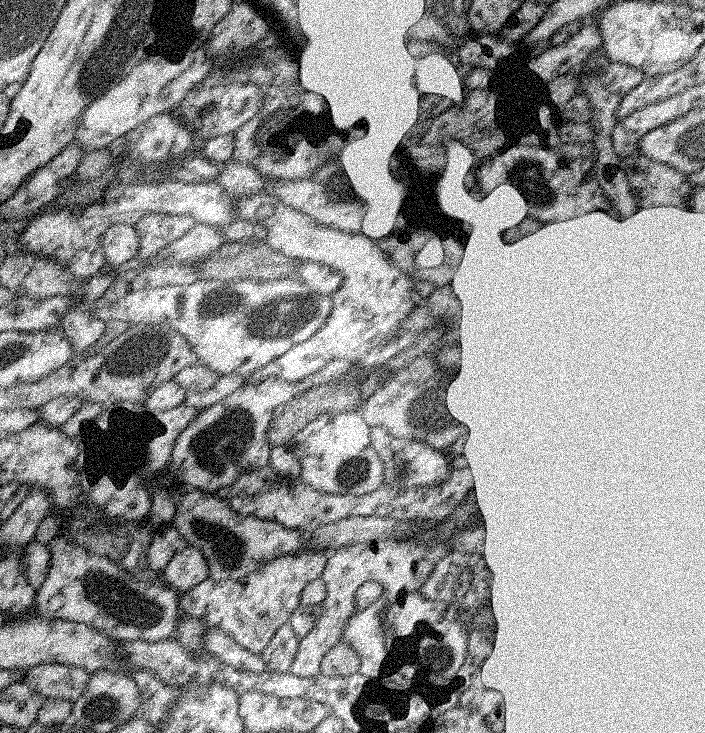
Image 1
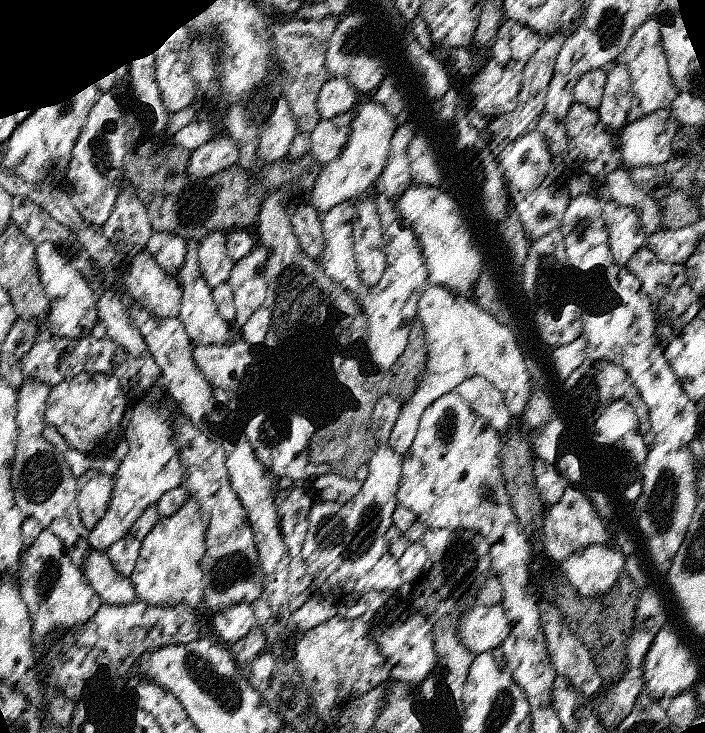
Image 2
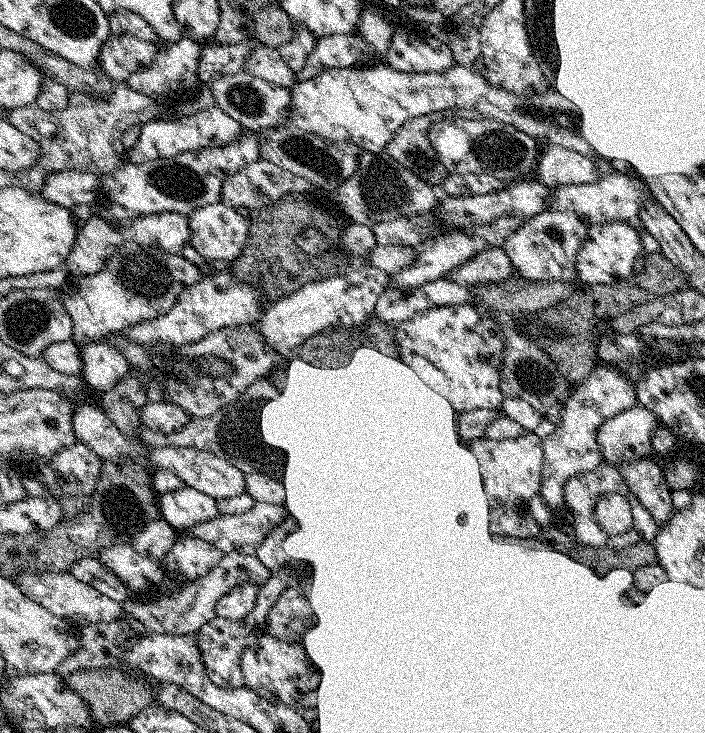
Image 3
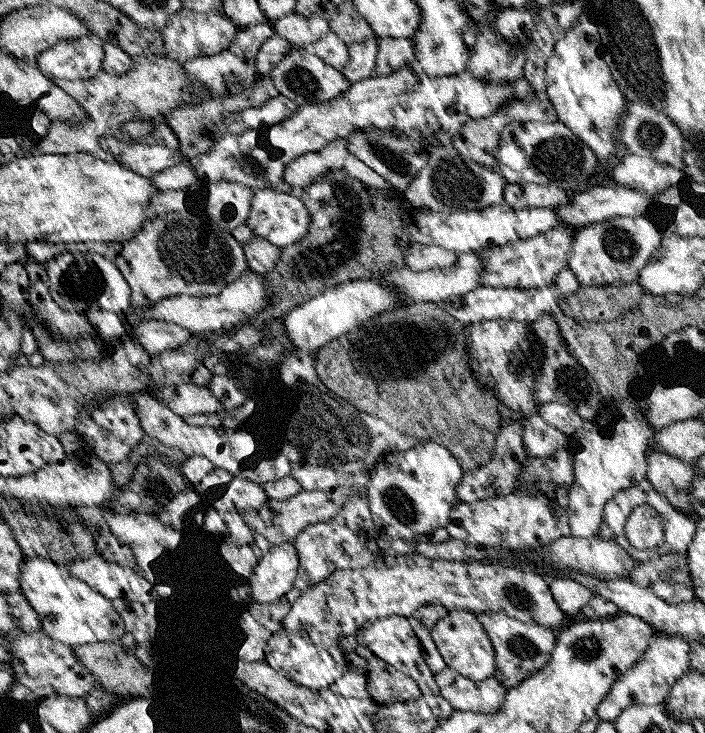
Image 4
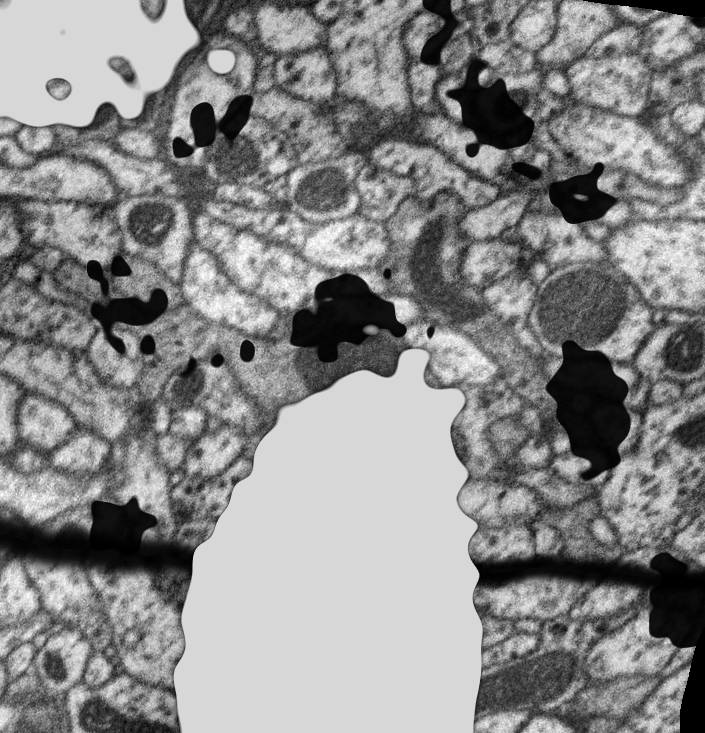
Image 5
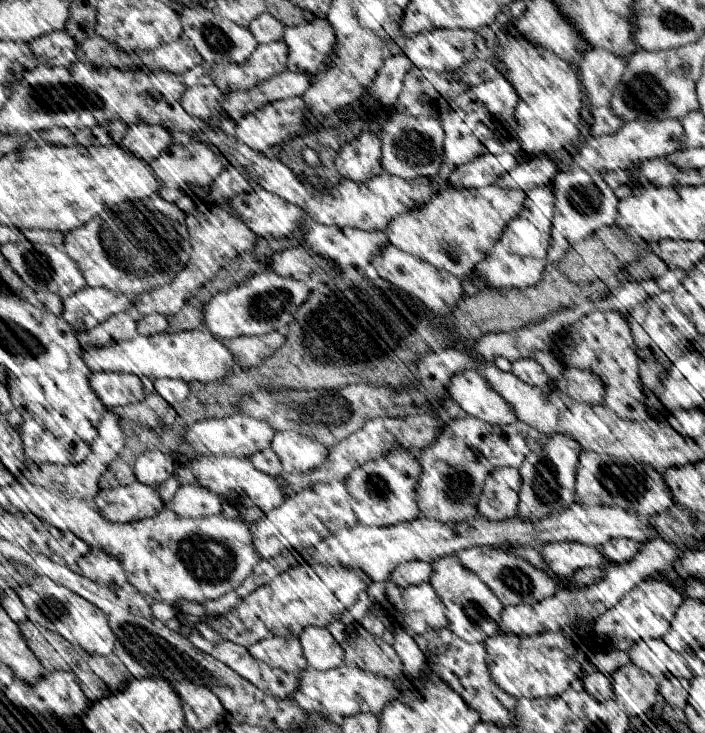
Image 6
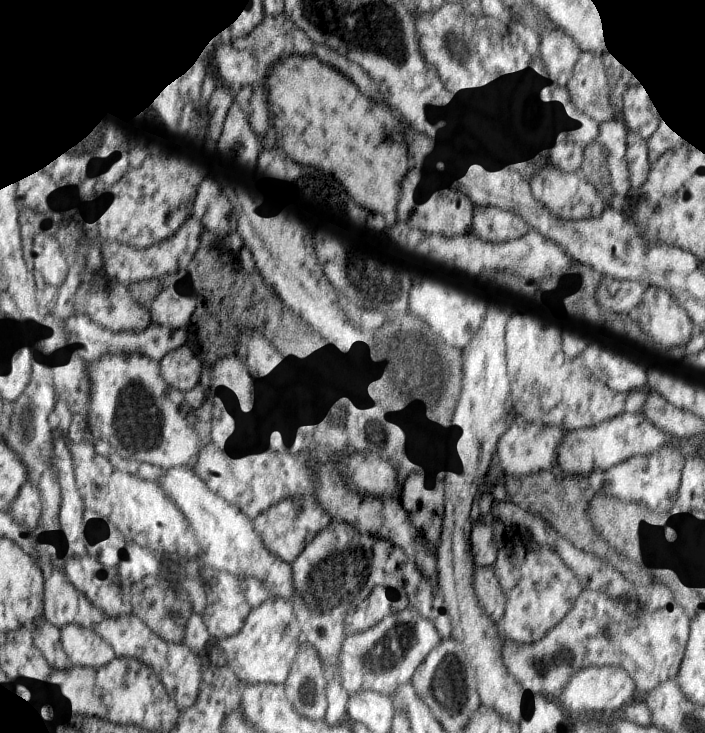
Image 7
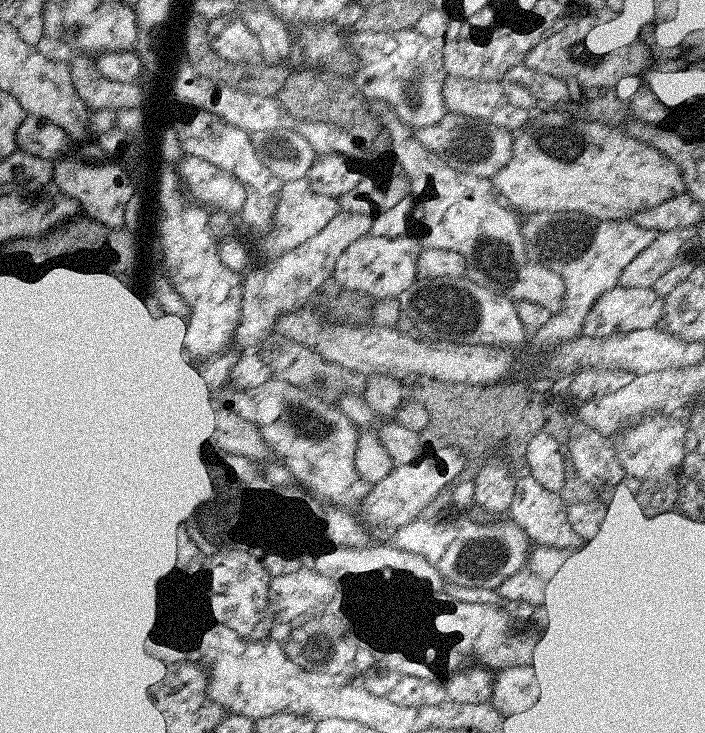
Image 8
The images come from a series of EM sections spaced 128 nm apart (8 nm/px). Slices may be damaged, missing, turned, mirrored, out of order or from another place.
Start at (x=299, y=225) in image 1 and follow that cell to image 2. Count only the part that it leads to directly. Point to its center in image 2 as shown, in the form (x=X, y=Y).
(x=461, y=343)

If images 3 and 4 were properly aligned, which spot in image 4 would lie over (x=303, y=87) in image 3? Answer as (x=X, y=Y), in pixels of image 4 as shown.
(x=372, y=80)

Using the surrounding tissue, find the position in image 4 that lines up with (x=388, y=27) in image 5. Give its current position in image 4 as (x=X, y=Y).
(x=422, y=13)

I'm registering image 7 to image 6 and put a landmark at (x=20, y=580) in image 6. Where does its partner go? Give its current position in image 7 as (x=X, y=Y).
(x=2, y=282)

